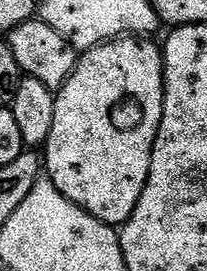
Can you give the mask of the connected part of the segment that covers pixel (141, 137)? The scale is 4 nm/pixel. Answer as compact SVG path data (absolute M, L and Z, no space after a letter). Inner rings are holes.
M118 37L116 41L107 41L104 45L94 45L92 49L86 50L76 60L75 70L73 75L69 75L69 79L57 90L55 93L55 110L53 111L53 131L49 131L49 139L45 146L45 177L46 180L53 183L53 187L57 187L57 191L61 191L61 195L65 195L65 199L69 199L73 203L77 203L83 208L86 213L93 215L101 223L112 227L122 227L127 222L129 215L133 215L133 211L137 207L137 203L141 199L141 191L145 191L145 183L147 182L147 176L149 175L149 163L151 162L151 152L155 146L155 140L157 139L157 131L159 130L159 124L161 123L161 115L163 114L163 50L158 44L154 45L154 40L144 39L141 37Z

